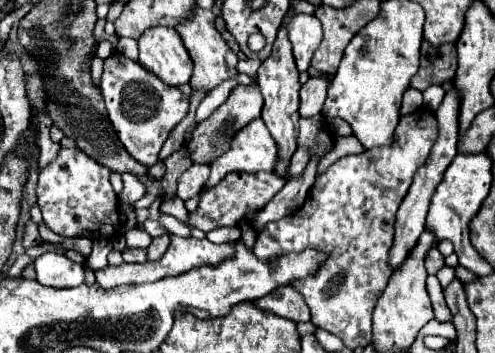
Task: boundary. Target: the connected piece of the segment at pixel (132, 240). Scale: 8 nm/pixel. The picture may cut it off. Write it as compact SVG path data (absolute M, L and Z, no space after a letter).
M140 226L126 230L124 238L126 238L126 246L130 248L148 248L152 244L152 236Z

